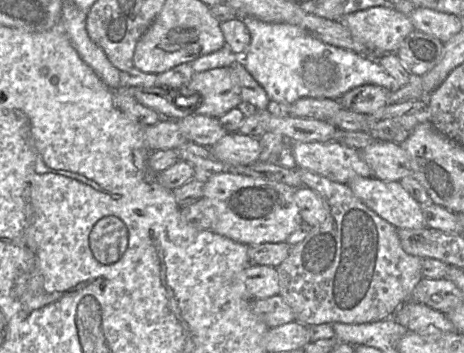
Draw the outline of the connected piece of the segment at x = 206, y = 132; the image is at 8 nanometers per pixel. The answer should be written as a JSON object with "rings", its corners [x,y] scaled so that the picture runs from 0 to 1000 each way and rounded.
{"rings":[[[409,326],[381,340],[386,365],[405,399],[455,416],[491,374],[478,360],[470,334],[444,326]]]}

